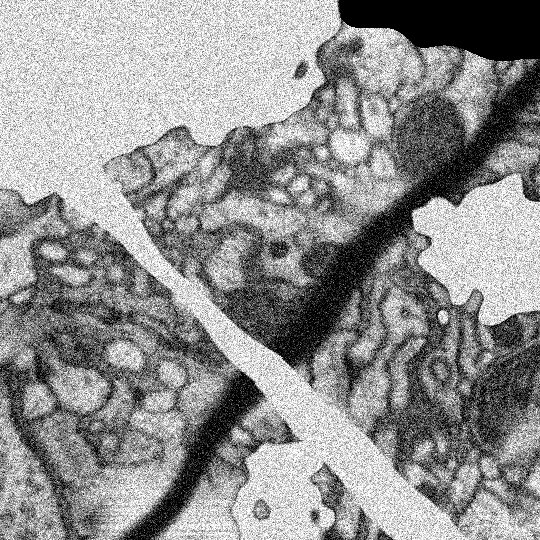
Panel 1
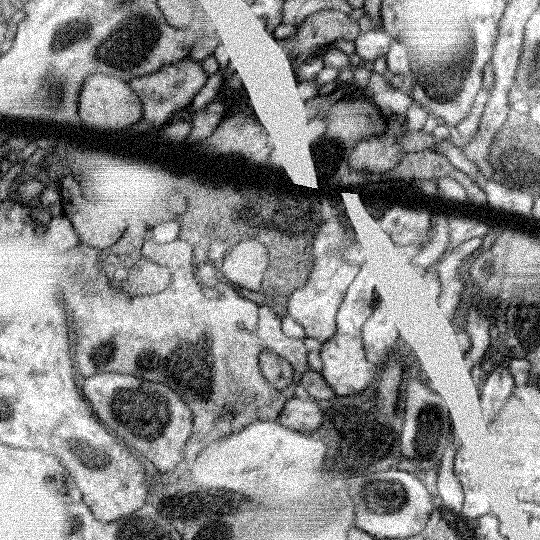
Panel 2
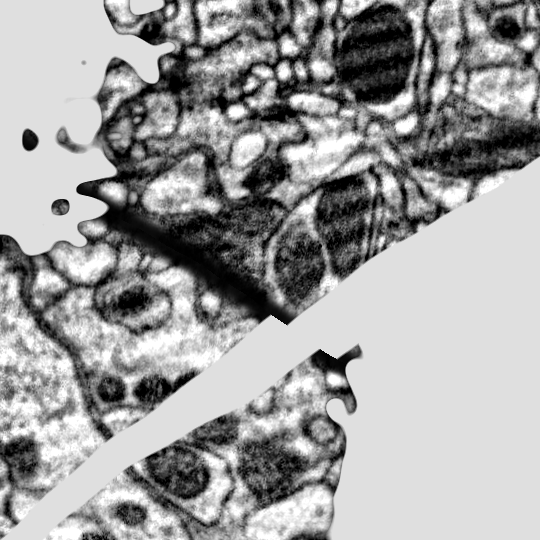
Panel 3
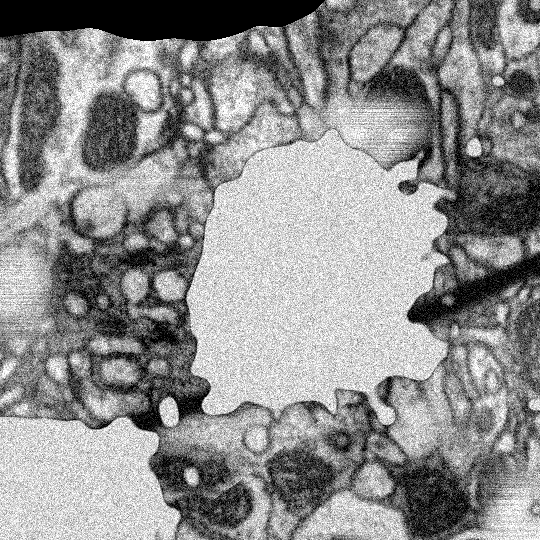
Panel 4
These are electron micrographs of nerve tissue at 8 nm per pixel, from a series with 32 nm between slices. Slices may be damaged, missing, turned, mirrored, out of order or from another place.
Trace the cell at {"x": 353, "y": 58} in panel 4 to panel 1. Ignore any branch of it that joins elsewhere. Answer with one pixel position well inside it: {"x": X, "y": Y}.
{"x": 441, "y": 59}

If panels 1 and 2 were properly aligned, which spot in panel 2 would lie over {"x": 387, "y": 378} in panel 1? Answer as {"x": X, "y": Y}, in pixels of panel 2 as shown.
{"x": 439, "y": 282}

